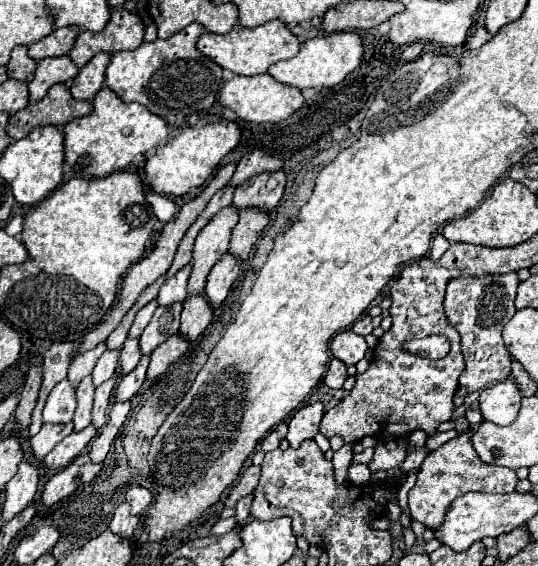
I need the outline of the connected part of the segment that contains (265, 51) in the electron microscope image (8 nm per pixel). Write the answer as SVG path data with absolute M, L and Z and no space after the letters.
M267 21L255 29L245 29L241 25L235 25L231 33L225 33L225 35L203 33L197 41L197 49L203 55L207 55L219 67L229 69L237 75L267 73L269 65L295 57L299 51L299 45L301 45L299 39L285 27L283 21Z

